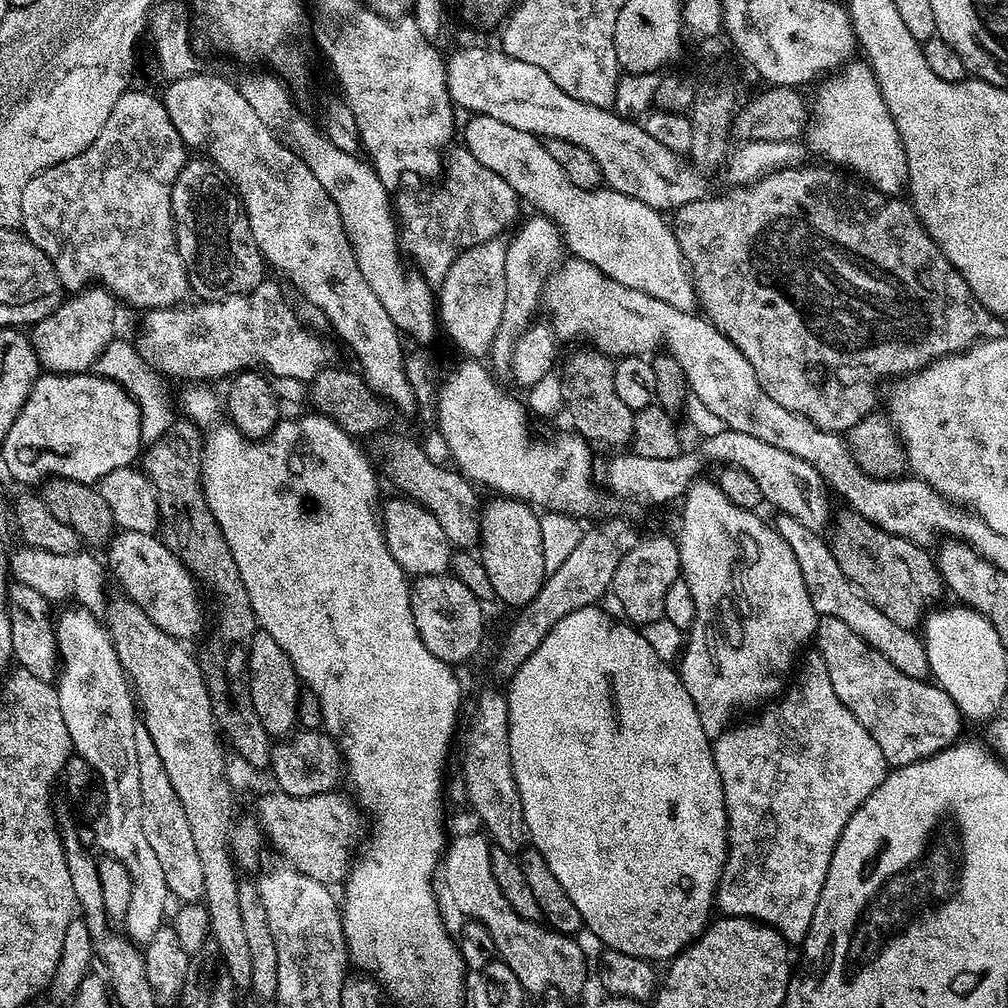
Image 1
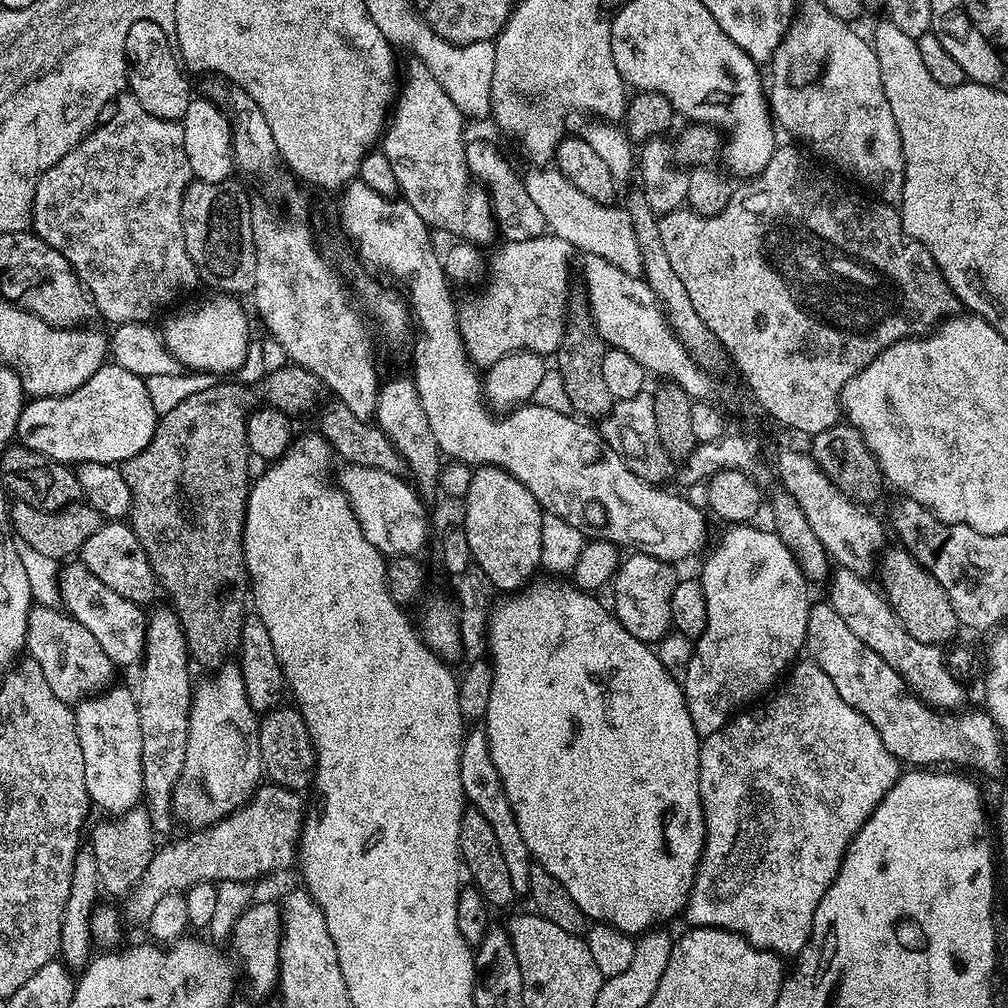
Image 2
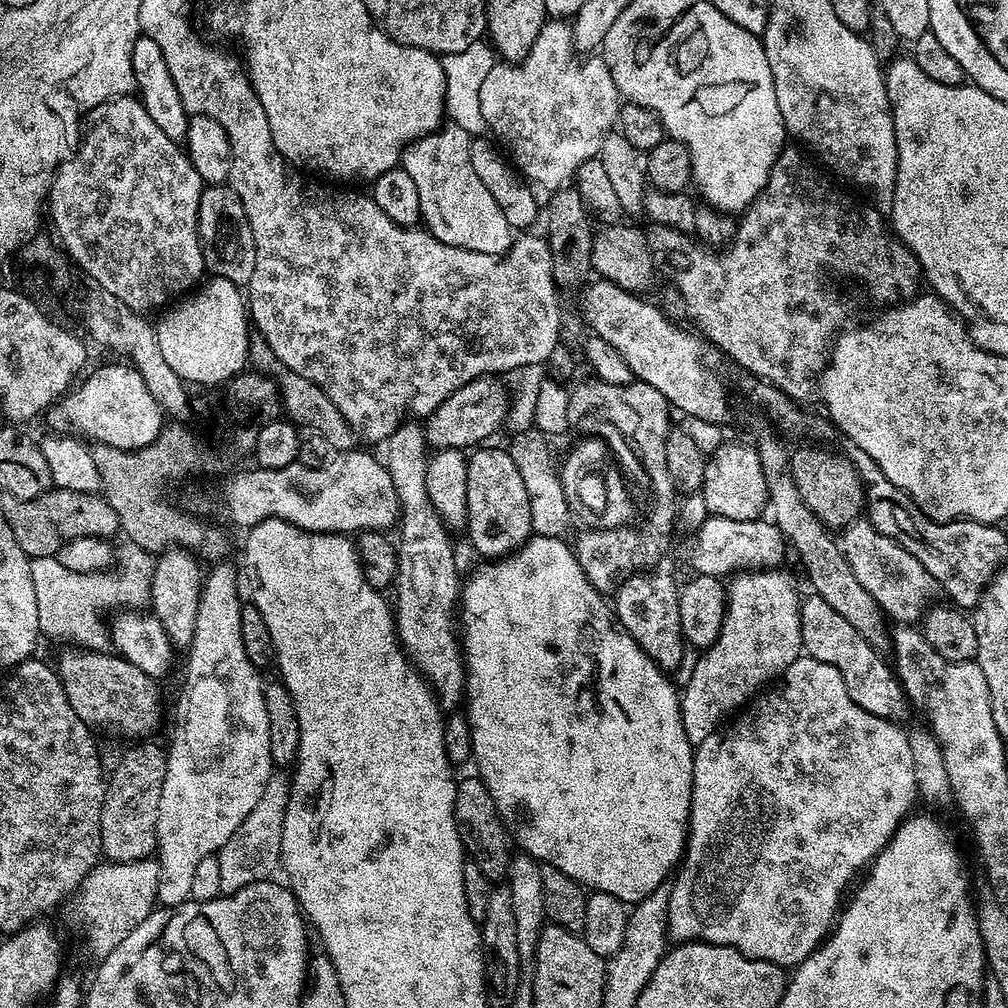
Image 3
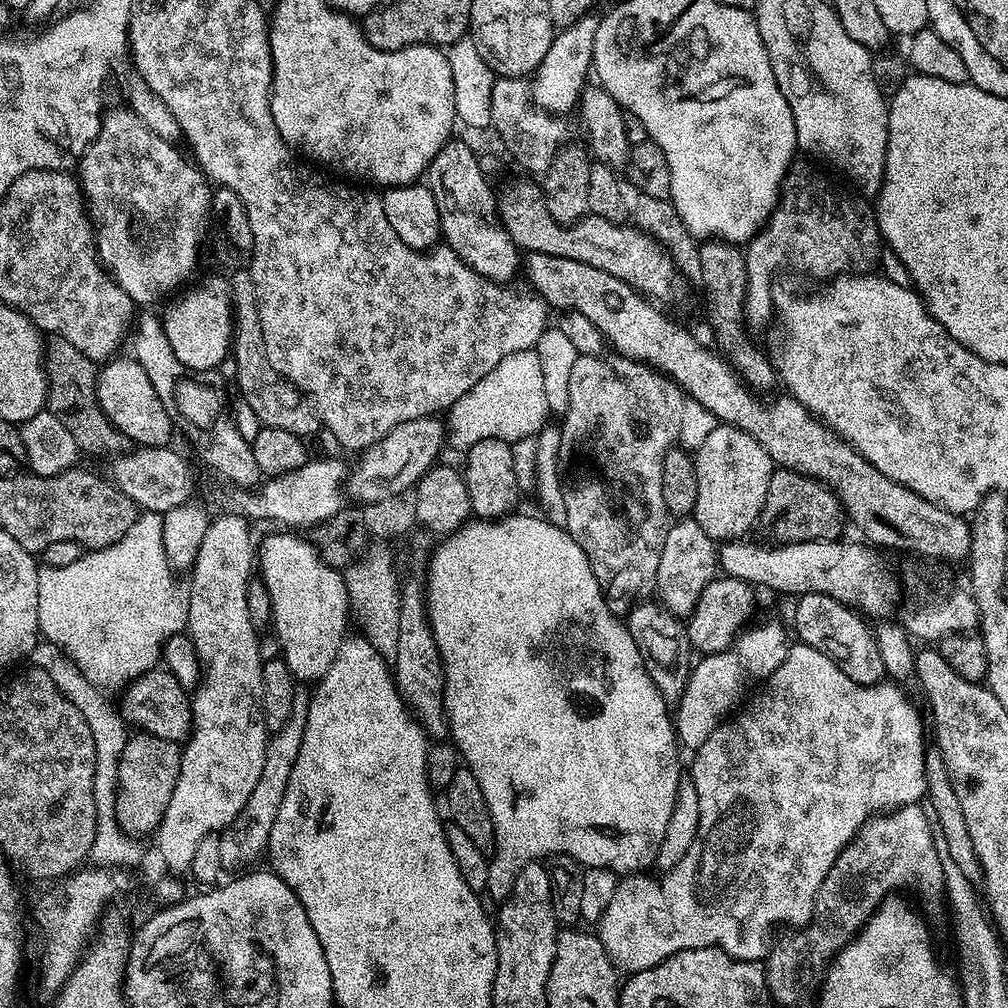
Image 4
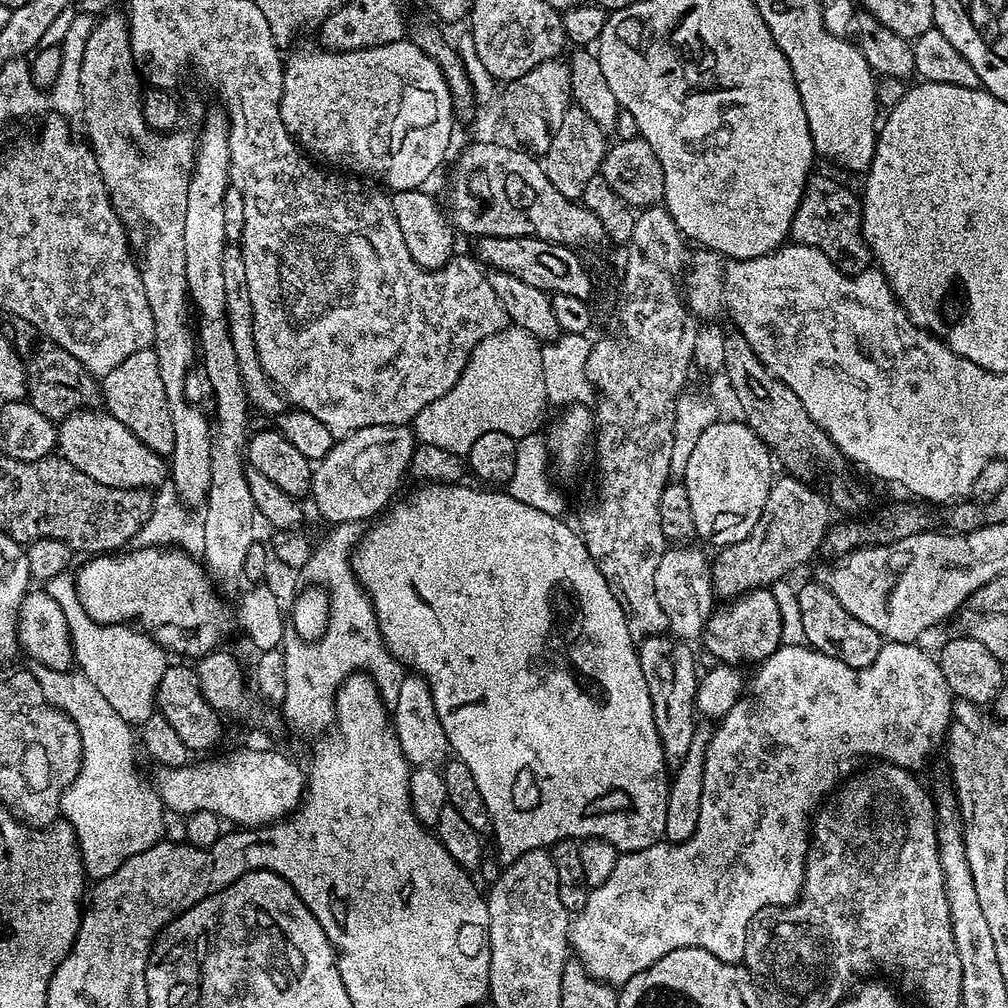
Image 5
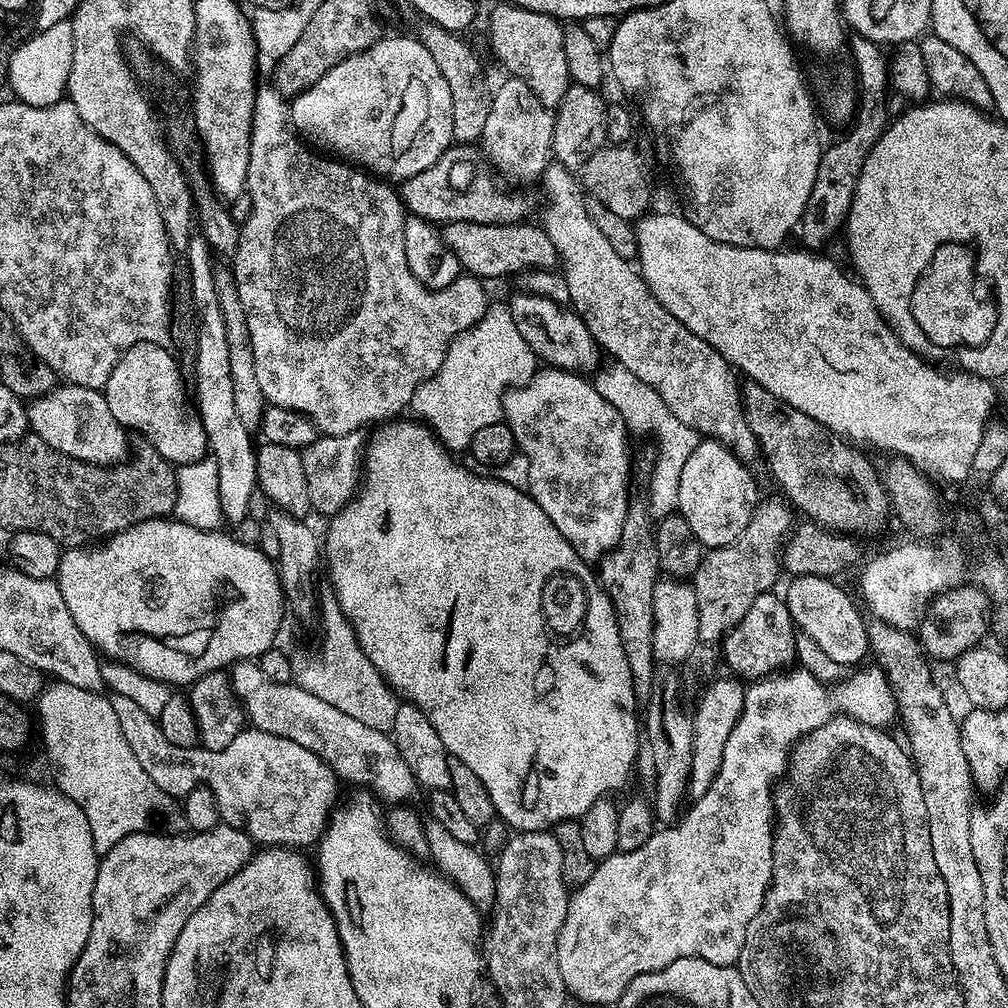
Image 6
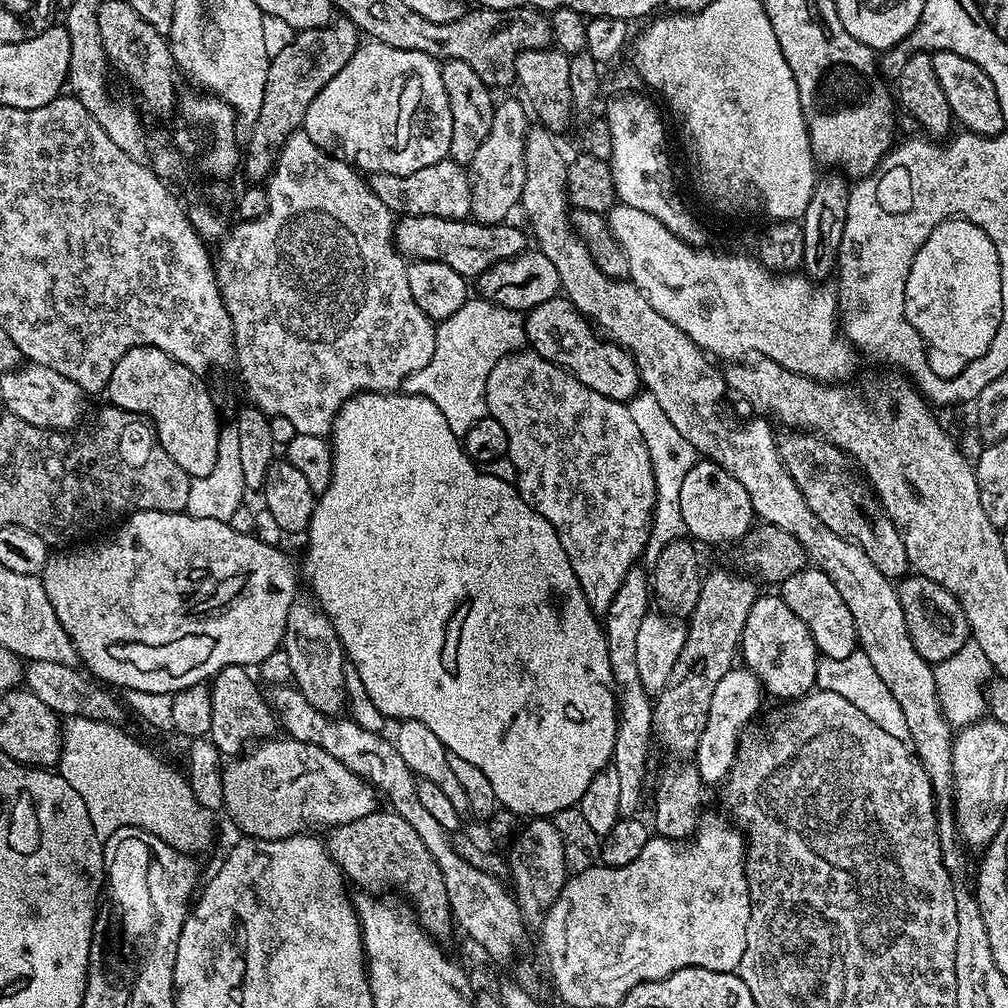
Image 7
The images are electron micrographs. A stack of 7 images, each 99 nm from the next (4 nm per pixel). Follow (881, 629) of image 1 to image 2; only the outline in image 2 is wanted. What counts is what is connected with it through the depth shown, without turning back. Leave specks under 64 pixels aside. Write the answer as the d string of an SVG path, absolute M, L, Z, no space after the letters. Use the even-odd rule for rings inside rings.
M837 567L831 573L830 583L827 585L827 603L831 604L834 610L838 610L838 615L842 617L842 622L850 626L861 642L866 642L886 666L890 666L904 679L906 686L917 696L921 702L937 710L960 710L964 704L964 684L959 680L957 673L950 667L939 647L935 644L918 642L898 622L894 610L888 605L884 598L883 591L874 589L868 585L869 581L860 576L857 572L852 572L848 568ZM832 584L832 585L831 585ZM876 591L876 592L875 592ZM956 675L956 676L955 676Z

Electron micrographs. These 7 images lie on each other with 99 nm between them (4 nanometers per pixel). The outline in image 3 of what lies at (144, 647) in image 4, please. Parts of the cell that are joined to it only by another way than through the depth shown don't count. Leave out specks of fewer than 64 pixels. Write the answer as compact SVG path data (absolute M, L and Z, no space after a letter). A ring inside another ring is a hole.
M128 542L125 543L125 545L126 546L121 550L121 552L119 549L119 552L117 553L116 569L105 570L103 572L87 572L86 574L78 574L77 571L67 570L60 562L58 562L55 556L35 556L31 559L30 574L31 578L33 579L35 602L38 605L39 626L41 633L45 637L50 636L58 640L64 640L63 643L73 644L75 647L81 647L87 651L103 651L109 645L110 636L107 625L105 622L104 624L102 622L102 612L104 610L112 609L113 606L116 606L115 608L121 608L124 610L136 610L145 607L149 603L149 600L151 599L151 576L152 566L154 563L153 557L151 556L151 553L145 552L134 543Z

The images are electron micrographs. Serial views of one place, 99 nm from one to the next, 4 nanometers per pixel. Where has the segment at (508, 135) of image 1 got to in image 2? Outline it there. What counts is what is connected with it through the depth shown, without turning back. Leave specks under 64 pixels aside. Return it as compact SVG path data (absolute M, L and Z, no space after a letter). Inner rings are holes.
M536 166L533 172L525 175L524 185L530 198L542 213L547 231L553 236L570 242L570 246L580 254L597 256L631 276L640 276L642 272L642 254L638 250L638 238L627 211L616 208L615 203L603 204L586 198L552 166Z

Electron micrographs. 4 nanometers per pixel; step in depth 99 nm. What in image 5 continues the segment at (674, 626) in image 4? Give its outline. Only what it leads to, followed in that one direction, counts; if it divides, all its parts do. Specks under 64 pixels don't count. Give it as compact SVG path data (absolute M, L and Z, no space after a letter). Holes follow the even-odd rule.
M671 634L646 636L639 641L638 651L642 662L642 674L650 690L650 706L654 706L654 726L658 726L658 738L662 742L664 760L677 766L689 753L690 742L698 725L696 710L696 656L689 645Z

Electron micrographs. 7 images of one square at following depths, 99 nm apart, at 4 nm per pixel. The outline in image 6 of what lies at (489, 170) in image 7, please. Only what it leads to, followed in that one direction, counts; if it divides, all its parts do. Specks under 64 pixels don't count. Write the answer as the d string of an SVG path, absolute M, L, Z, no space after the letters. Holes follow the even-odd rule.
M504 78L492 93L492 105L490 114L486 118L486 130L482 130L479 143L482 145L482 151L488 158L489 164L505 181L513 180L513 185L524 186L531 180L539 181L548 164L553 159L552 135L554 134L553 109L547 108L540 99L532 93L530 86L526 82L515 78Z

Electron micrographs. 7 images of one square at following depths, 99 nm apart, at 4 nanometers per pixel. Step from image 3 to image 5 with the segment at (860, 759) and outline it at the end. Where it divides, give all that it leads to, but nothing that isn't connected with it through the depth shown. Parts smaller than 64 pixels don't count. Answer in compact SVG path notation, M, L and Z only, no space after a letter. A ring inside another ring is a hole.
M893 640L881 643L880 653L870 666L855 668L846 666L833 656L827 656L825 652L819 652L817 648L807 645L790 646L781 644L780 648L770 658L760 661L755 669L756 677L751 677L746 691L737 700L727 714L715 725L705 752L705 774L702 777L702 800L701 809L698 813L697 829L689 840L680 843L657 842L646 850L626 852L617 858L617 865L610 873L610 878L597 888L591 889L586 898L586 906L575 913L570 924L570 948L575 959L580 965L604 984L623 986L634 978L642 970L654 966L666 954L683 948L701 948L714 958L722 958L722 962L740 964L744 959L746 950L746 938L748 928L752 925L752 919L759 916L763 908L779 908L793 904L800 897L800 891L804 885L804 867L808 861L808 845L810 843L810 821L814 813L825 803L824 795L827 792L835 793L841 783L840 776L848 778L857 771L856 759L859 756L877 756L877 761L885 764L896 764L900 768L917 770L928 760L928 755L936 748L936 739L943 737L948 731L948 725L952 722L952 706L954 697L950 686L946 686L946 678L940 669L940 661L935 655L920 649L919 643L903 644Z

